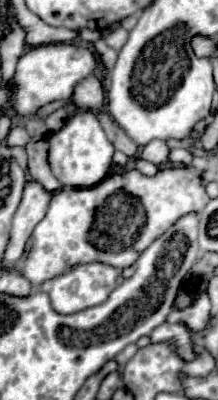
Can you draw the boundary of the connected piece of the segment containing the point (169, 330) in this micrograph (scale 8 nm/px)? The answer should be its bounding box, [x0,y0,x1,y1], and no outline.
[150,322,198,362]

